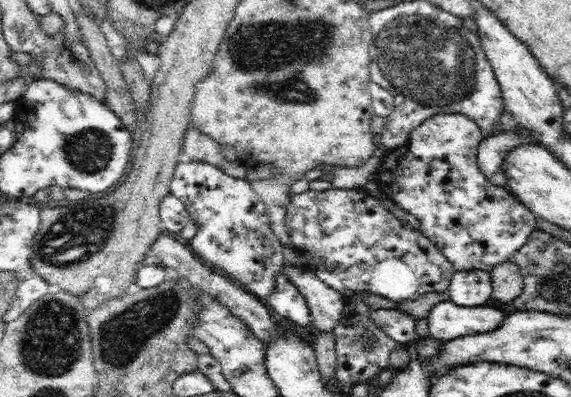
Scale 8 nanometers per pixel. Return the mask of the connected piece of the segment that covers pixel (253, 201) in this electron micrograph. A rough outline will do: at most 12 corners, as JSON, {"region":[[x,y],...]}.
{"region":[[178,163],[202,262],[261,300],[284,266],[246,179]]}

